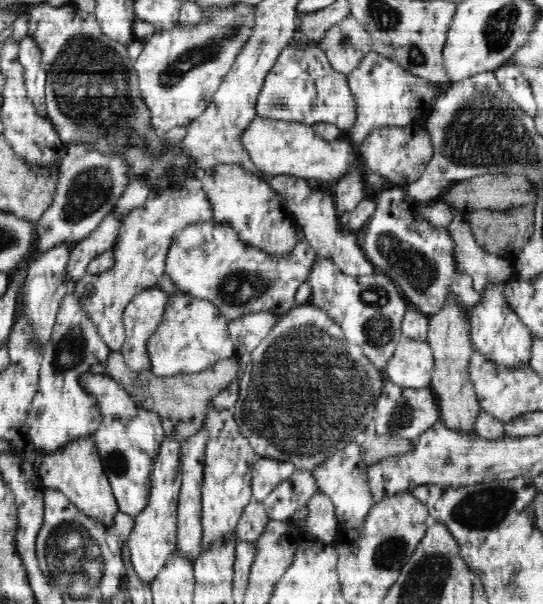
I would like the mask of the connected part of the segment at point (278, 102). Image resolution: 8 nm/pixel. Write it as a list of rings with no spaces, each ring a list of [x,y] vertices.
[[[299,22],[295,29],[295,36],[278,55],[276,63],[274,63],[270,73],[266,75],[262,89],[258,93],[256,101],[256,116],[270,118],[271,120],[297,121],[303,124],[327,123],[334,124],[343,133],[348,133],[356,121],[356,112],[354,105],[356,100],[352,96],[352,90],[348,85],[348,78],[342,73],[338,73],[331,66],[327,55],[322,51],[318,43],[304,43],[299,45],[303,40],[299,33]]]

